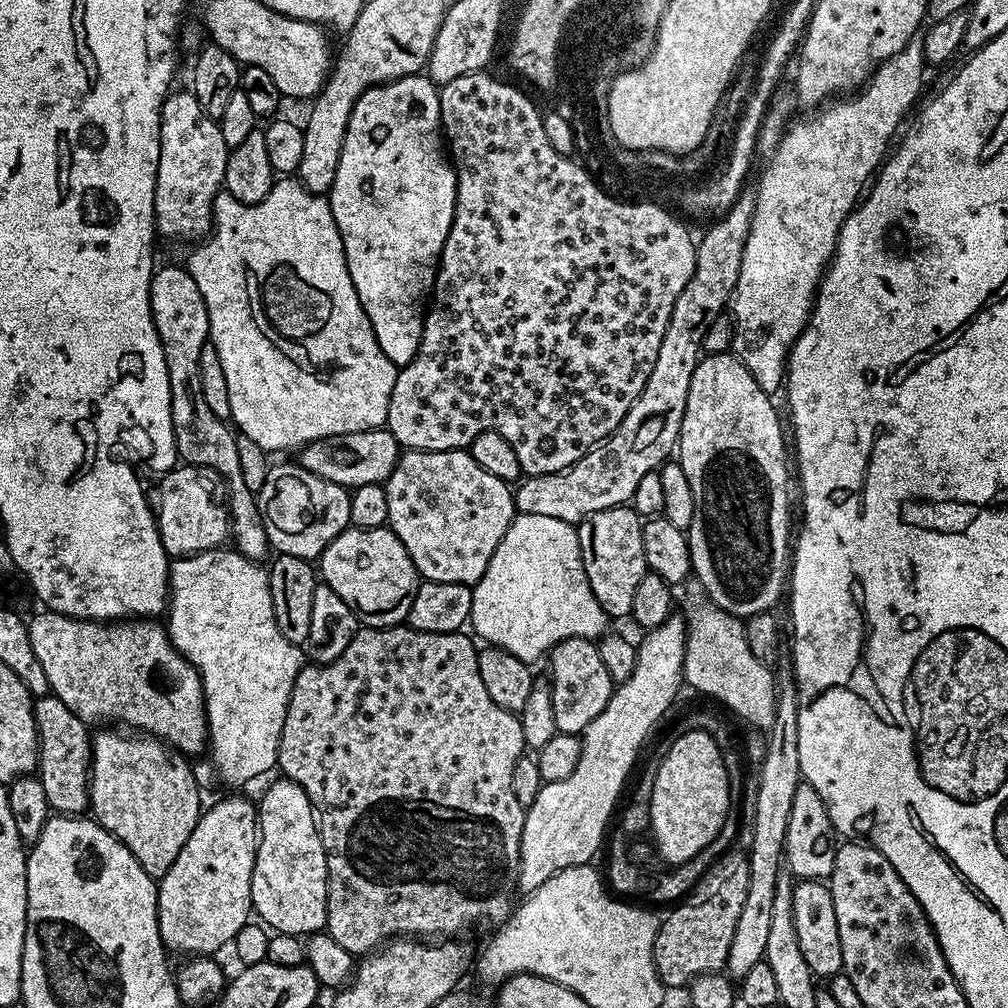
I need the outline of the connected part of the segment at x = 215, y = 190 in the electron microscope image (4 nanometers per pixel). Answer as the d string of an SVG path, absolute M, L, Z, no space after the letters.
M191 90L173 91L165 98L160 111L160 153L154 186L156 231L163 239L196 242L211 233L212 204L224 186L229 151L219 123L198 106Z

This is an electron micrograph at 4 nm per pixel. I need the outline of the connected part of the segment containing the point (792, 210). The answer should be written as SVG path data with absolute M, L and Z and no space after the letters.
M914 38L901 52L888 60L880 61L876 71L868 77L868 83L855 94L833 99L819 110L808 114L805 120L797 119L784 133L778 150L771 153L769 160L772 161L765 166L764 173L760 176L760 185L755 185L754 188L754 216L742 250L738 282L730 301L730 351L744 363L750 374L754 374L754 382L758 382L763 392L776 394L779 388L781 391L785 387L788 354L792 351L794 341L808 325L816 289L826 271L826 265L836 251L840 227L861 199L866 185L883 165L900 119L908 111L913 111L912 103L919 98L920 91L924 88L924 71L924 46L919 39Z

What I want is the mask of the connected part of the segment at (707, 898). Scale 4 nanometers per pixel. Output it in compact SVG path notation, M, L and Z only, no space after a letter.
M725 854L713 861L712 865L700 875L696 885L671 909L668 917L660 920L660 929L654 938L654 966L658 978L669 989L691 984L695 976L707 972L719 972L728 963L730 941L734 938L734 926L738 926L738 914L746 903L746 890L750 886L750 866L747 859Z

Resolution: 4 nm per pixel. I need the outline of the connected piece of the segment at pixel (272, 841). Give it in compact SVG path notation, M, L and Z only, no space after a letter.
M277 778L258 800L252 911L257 917L261 916L259 919L273 933L301 938L321 931L328 923L328 859L320 837L318 817L306 790L293 780Z

